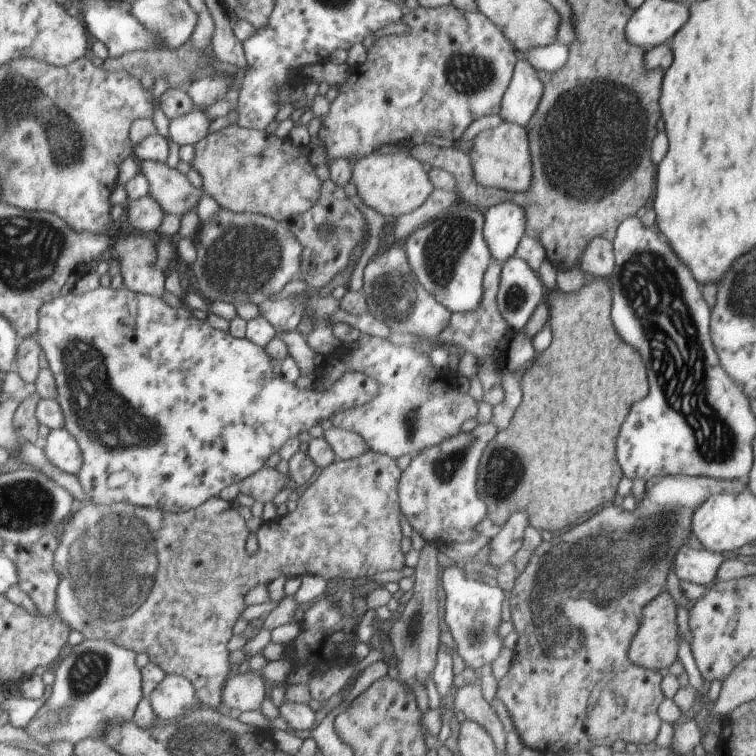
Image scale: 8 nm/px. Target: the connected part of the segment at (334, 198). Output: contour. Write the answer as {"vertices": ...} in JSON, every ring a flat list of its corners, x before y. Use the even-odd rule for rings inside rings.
{"vertices":[[327,179,322,182,320,190,320,198,316,200,316,204,306,210,302,214,294,216,286,224,288,229,295,233,295,236,302,247,301,264,299,269,299,276,312,288,320,289,327,286,334,277,349,267,352,253,357,245,360,243,362,233,366,234,362,238,362,252,365,250,370,232,365,233,366,222,362,219,363,216,352,200,344,193,344,188,336,186,332,180],[326,224,332,224,334,232,330,234,329,238,324,238,320,234,320,228]]}

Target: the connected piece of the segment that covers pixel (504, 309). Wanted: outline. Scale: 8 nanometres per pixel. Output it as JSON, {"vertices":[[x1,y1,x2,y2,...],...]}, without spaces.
{"vertices":[[512,255,503,262,497,306,510,328,515,332,523,330,545,297,542,280,526,261]]}

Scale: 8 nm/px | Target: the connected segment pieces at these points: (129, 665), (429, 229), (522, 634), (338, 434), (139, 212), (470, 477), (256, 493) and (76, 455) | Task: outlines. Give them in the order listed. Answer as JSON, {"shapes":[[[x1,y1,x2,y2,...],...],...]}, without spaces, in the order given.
{"shapes":[[[100,638,84,639,67,654,54,672,52,693,23,728,33,741,44,746,68,741,75,747,88,738,102,740,102,732,110,722,133,721,136,706,143,698,136,652]],[[459,201,435,219,418,227,402,242,417,284,451,313,472,312,482,304,482,282,491,261,483,228,483,212,468,210,468,206]],[[690,475,658,477,652,481,646,481,642,503,634,510,627,511,621,506,614,505,613,507,606,507,600,512,594,512,594,516,590,515,585,523,570,528,570,530,578,530,578,532,574,532,574,538,570,542,562,542,560,546,554,546,550,552,544,552,542,564,540,564,540,568,534,576,534,588,530,592,528,614,520,620,514,614,514,606,511,606,512,623,514,624,514,630,519,634,519,638,513,650,509,671,500,680,497,690,497,698,505,704,524,746,537,750,542,755,555,755,569,753,570,751,588,751,598,745,610,746,618,744,618,740,624,740,626,744,634,742,640,747,654,742,658,732,660,732,660,726,662,726,662,719,658,716,658,706,665,699,661,687,663,677,656,670,648,670,638,666,638,664,632,664,630,658,628,658,632,638,636,636,638,624,640,624,638,616,642,616,642,608,638,608,638,598,640,598,640,606,642,606,642,602,652,602,658,594,665,590,667,576,675,562,674,558,678,554,677,550,685,545,685,540,692,534,692,514,698,506,704,504,708,497,713,494,747,492,749,492,747,484,740,482,740,480,721,480,720,478,693,477]],[[332,427,323,432,323,436,329,441,337,460,352,460,362,456,371,449,364,442,364,438,354,431,344,428]],[[146,195,145,197,129,201,126,206,128,222,132,230,148,233,155,236,155,231,162,224,165,212,160,204]],[[492,423,477,425,470,432,459,432,438,446,426,448,413,457,398,482,398,504,411,525,422,538,434,544,468,542,476,538,478,524,486,519,488,506,476,492,478,464,486,444,498,434]],[[263,467,258,473,250,478,240,481,240,491,242,494,252,496,256,501,265,503,273,500,282,488,287,488,289,478,286,478,277,469]],[[50,429,44,440,46,458,54,463,58,470,72,476,82,468,82,454,70,432,66,429]]]}

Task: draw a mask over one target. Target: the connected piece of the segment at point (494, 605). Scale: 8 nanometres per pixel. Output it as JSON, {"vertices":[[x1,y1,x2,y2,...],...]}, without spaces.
{"vertices":[[448,566,442,578,446,592,444,620,457,644,457,652,466,663,467,674,475,675,483,665,491,665,502,650,503,639,498,636,498,627,502,624,502,602,506,594,498,585,492,586,468,576,461,566]]}

